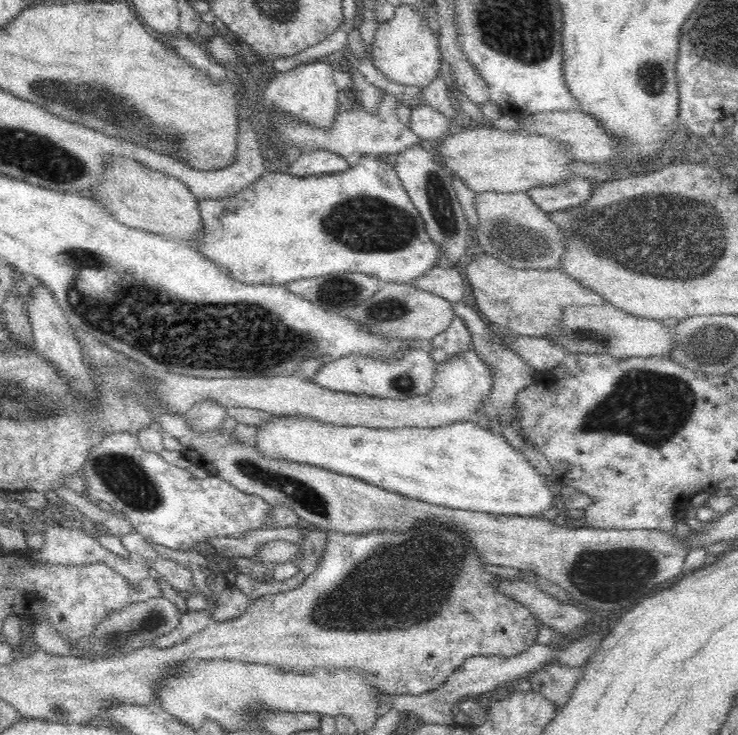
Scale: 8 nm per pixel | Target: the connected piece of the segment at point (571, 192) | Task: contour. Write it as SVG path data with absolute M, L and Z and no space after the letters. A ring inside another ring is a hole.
M570 178L566 184L558 186L538 186L528 190L530 198L545 213L560 212L568 208L576 208L588 202L594 194L596 182L588 178Z

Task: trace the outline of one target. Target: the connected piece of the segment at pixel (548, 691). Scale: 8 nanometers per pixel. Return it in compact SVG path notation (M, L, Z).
M553 662L532 673L531 690L540 692L546 699L556 704L556 712L563 707L572 696L576 684L582 676L583 666L576 668Z

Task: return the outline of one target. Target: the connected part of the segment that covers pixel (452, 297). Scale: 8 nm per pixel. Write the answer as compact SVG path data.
M438 264L412 281L410 284L415 288L440 295L451 303L462 302L466 298L466 275L454 266Z

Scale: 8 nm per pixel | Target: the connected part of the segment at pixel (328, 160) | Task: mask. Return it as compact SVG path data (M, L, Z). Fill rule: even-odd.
M314 150L300 154L288 165L288 172L292 176L304 177L343 171L348 167L348 162L343 156L338 156L328 150Z

